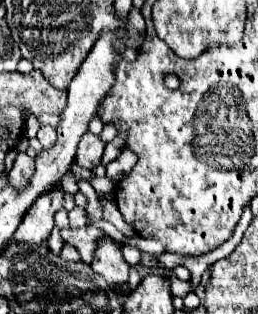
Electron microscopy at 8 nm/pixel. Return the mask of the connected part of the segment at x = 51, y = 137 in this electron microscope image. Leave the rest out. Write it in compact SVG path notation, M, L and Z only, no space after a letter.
M43 125L37 133L37 139L39 143L43 145L43 149L51 149L55 145L55 127L51 125Z

